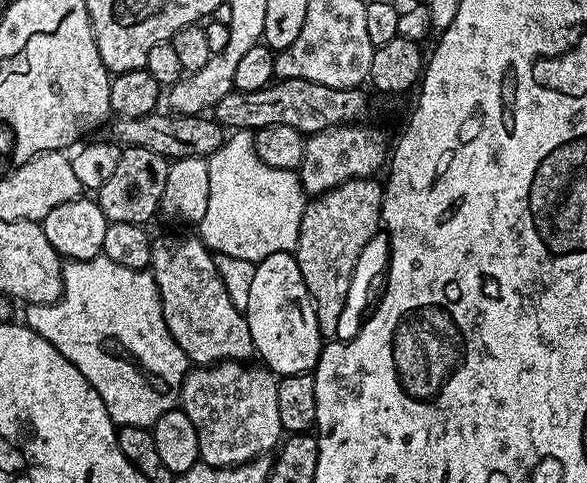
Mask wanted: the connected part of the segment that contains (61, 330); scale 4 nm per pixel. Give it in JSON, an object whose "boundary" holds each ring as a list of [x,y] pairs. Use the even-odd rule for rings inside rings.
{"boundary":[[[103,256],[91,258],[85,262],[68,260],[63,263],[63,267],[64,295],[60,297],[58,302],[52,302],[48,306],[28,306],[25,309],[25,319],[23,318],[23,321],[29,330],[33,330],[35,334],[41,334],[50,345],[58,348],[58,352],[62,352],[62,356],[66,356],[66,360],[70,360],[70,364],[74,364],[74,368],[78,368],[78,372],[82,372],[82,376],[86,376],[86,380],[94,388],[94,392],[98,392],[98,396],[102,396],[102,404],[106,404],[106,412],[112,417],[112,421],[116,423],[117,427],[152,427],[158,420],[158,416],[162,416],[162,412],[170,412],[180,406],[180,389],[190,369],[190,363],[188,357],[182,352],[182,348],[178,348],[174,336],[170,336],[170,328],[166,328],[166,320],[162,312],[162,304],[160,303],[160,293],[156,287],[156,281],[151,269],[135,270],[134,268],[122,268],[122,264],[114,264],[114,260]]]}

